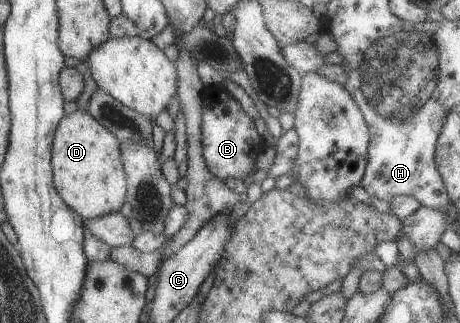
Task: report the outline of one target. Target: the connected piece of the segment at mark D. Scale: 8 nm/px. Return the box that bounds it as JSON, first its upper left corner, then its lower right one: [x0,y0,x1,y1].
[52,110,128,220]

